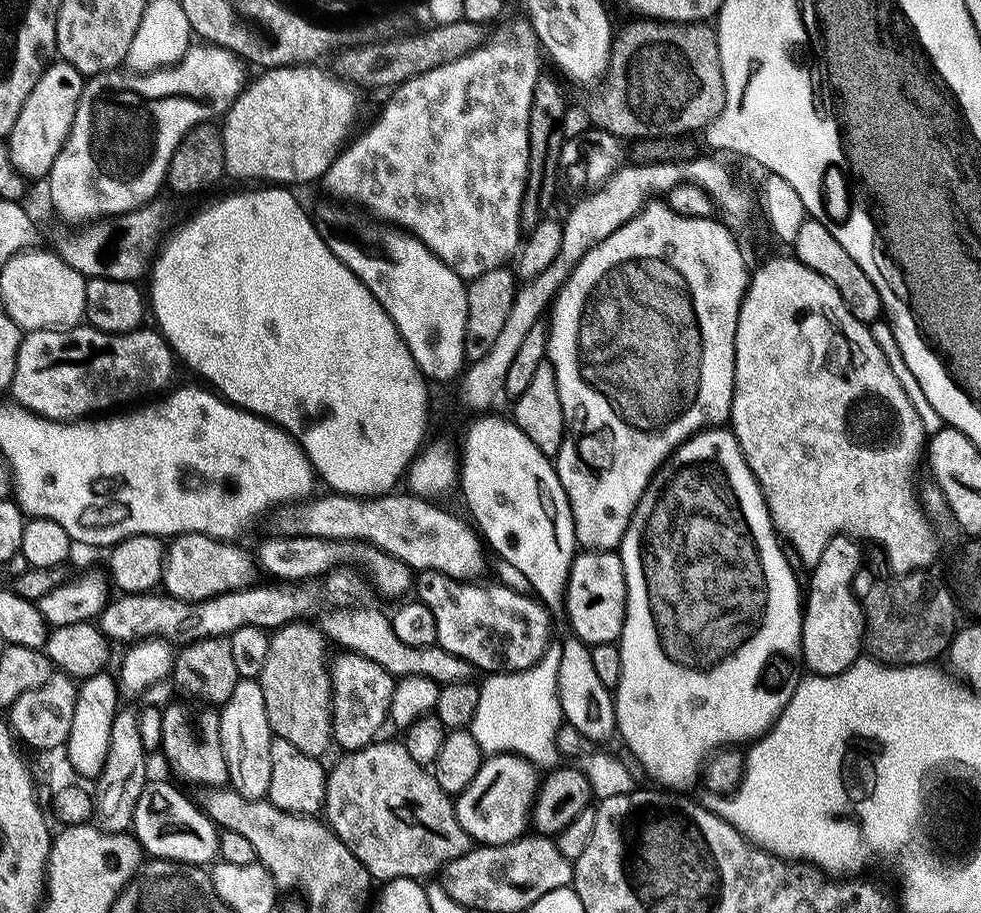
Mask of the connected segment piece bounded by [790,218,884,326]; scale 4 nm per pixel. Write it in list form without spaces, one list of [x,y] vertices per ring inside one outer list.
[[[806,218],[799,227],[798,236],[794,238],[790,248],[795,259],[801,260],[810,270],[822,274],[822,278],[826,278],[826,282],[830,282],[830,286],[834,286],[834,290],[842,294],[842,302],[846,302],[846,310],[850,310],[850,314],[854,314],[858,322],[870,326],[881,319],[884,303],[878,294],[878,286],[874,286],[874,282],[866,278],[866,270],[862,270],[862,266],[858,266],[858,262],[854,262],[854,258],[846,254],[846,250],[842,250],[840,243],[832,237],[830,230],[826,230],[826,226],[822,226],[822,222]]]

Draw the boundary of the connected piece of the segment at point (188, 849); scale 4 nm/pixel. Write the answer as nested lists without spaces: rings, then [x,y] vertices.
[[[150,782],[143,787],[134,808],[131,829],[141,849],[155,859],[202,866],[211,863],[219,855],[220,830],[197,803],[195,805],[172,784]]]

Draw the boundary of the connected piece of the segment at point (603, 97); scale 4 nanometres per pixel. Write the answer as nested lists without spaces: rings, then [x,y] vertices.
[[[636,18],[633,24],[628,24],[624,29],[617,31],[612,38],[612,49],[608,59],[608,72],[602,81],[596,99],[592,102],[592,124],[593,129],[609,132],[610,135],[621,141],[644,140],[647,136],[680,136],[683,132],[696,132],[707,128],[708,123],[720,116],[722,106],[726,102],[726,86],[722,82],[722,62],[718,54],[718,42],[716,41],[716,29],[711,23],[697,22],[694,24],[679,24],[673,20],[663,18]]]

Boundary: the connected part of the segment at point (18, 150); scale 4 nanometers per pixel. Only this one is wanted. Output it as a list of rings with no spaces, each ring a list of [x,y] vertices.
[[[57,59],[48,65],[47,70],[38,78],[38,82],[34,82],[34,90],[30,90],[26,102],[22,102],[18,122],[14,122],[6,138],[11,160],[51,162],[54,158],[58,158],[70,134],[70,126],[74,122],[74,110],[78,110],[85,79],[83,74],[74,70],[74,66],[70,66],[65,60]]]

